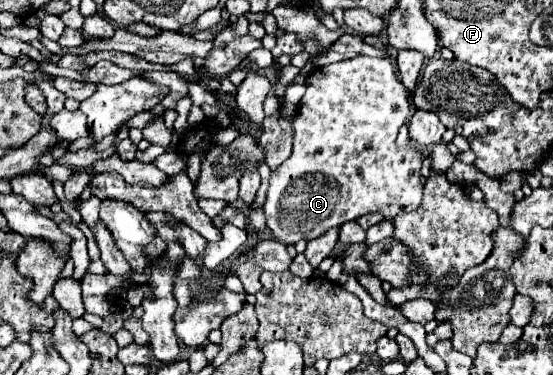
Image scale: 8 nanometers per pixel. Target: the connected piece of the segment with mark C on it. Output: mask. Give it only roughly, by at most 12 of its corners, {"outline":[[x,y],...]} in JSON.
{"outline":[[390,58],[314,68],[264,214],[282,244],[418,208]]}

